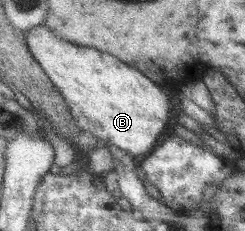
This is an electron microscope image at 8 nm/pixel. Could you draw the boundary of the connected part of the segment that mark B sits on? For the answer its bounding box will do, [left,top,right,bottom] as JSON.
[26,26,173,158]

